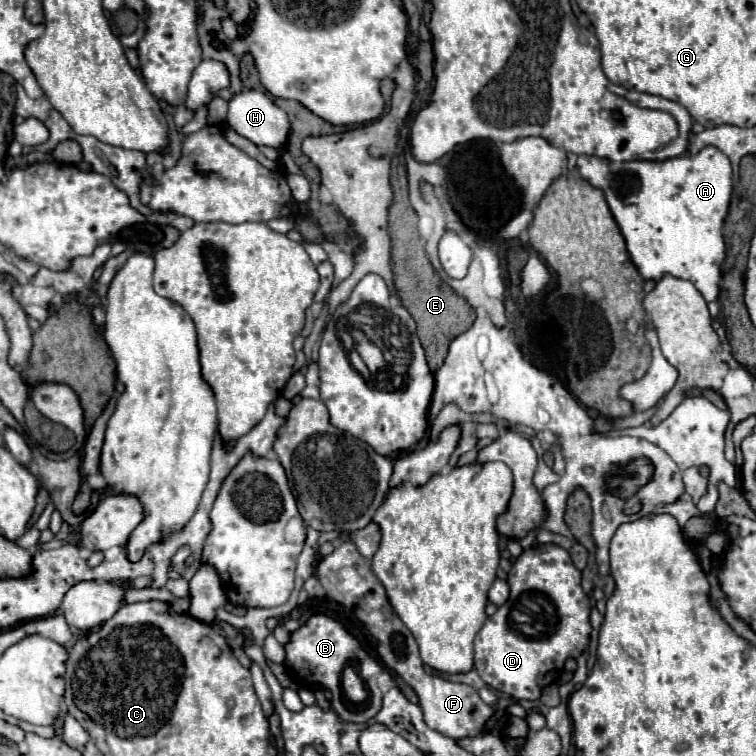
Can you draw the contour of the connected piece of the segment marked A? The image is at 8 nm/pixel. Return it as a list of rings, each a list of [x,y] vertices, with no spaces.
[[[708,146],[700,150],[696,156],[684,154],[662,162],[614,162],[598,156],[578,156],[578,170],[584,180],[588,180],[594,188],[604,192],[612,216],[618,222],[626,240],[630,258],[636,264],[642,278],[658,282],[664,274],[672,274],[676,278],[692,282],[706,302],[714,302],[718,298],[718,282],[722,276],[720,264],[724,260],[722,224],[732,198],[732,166],[720,150]]]

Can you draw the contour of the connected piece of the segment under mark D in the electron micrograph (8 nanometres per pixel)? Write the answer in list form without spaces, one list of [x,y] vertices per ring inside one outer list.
[[[548,544],[548,546],[538,546],[538,548],[524,550],[518,556],[518,560],[514,562],[514,566],[512,566],[512,570],[508,574],[508,586],[510,586],[510,600],[504,606],[500,606],[494,616],[490,616],[486,620],[486,624],[482,626],[482,630],[476,636],[476,642],[474,642],[474,668],[476,668],[476,672],[480,674],[480,678],[490,688],[506,692],[508,696],[512,696],[516,700],[532,700],[534,702],[534,700],[540,698],[540,692],[556,680],[558,672],[564,668],[564,662],[568,658],[576,658],[576,656],[580,656],[582,652],[588,650],[588,646],[590,646],[590,634],[592,634],[592,626],[590,626],[590,598],[584,594],[584,590],[580,586],[580,570],[572,564],[568,552],[564,548],[560,548],[560,546],[556,546],[556,544]]]

